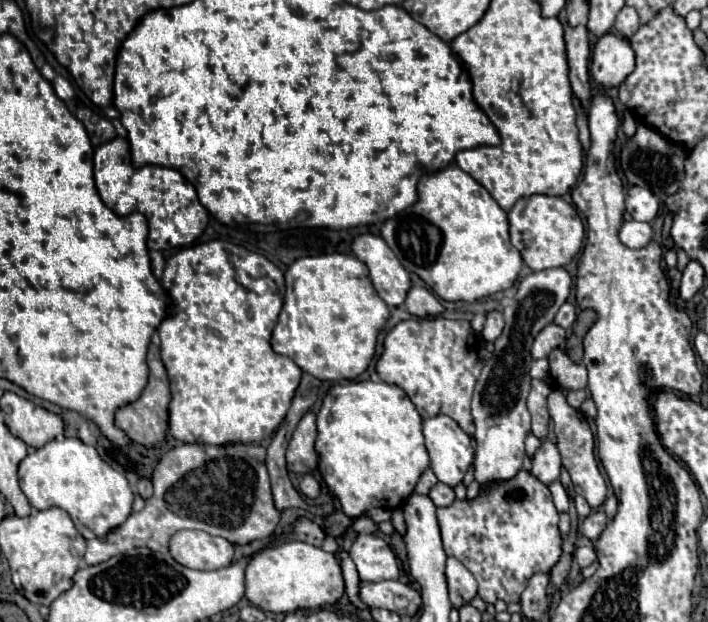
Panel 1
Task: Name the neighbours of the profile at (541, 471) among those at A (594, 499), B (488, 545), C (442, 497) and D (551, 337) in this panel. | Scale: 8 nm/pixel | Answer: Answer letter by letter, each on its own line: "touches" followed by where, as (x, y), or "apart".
A: touches (559, 454)
B: touches (539, 480)
C: apart
D: apart

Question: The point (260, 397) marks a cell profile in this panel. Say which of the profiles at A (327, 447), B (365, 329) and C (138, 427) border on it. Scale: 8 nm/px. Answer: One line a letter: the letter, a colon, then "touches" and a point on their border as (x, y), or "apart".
A: apart
B: touches (276, 324)
C: touches (169, 385)

